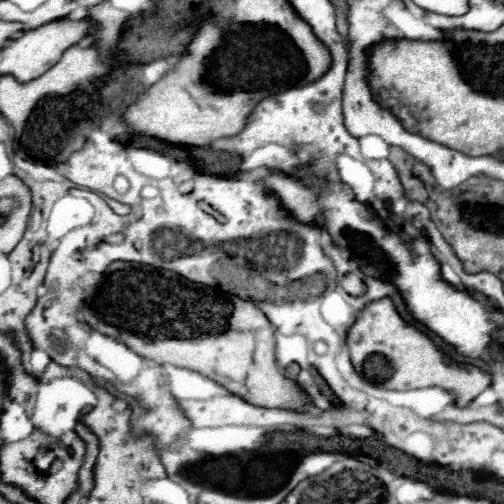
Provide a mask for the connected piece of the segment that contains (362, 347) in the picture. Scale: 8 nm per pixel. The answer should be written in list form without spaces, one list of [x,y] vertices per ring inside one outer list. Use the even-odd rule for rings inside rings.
[[[390,297],[372,301],[364,307],[362,315],[348,333],[348,349],[356,373],[366,381],[384,389],[407,392],[427,392],[442,387],[454,393],[458,407],[466,407],[492,383],[492,375],[474,365],[454,365],[440,361],[440,351],[434,341],[404,321]]]

